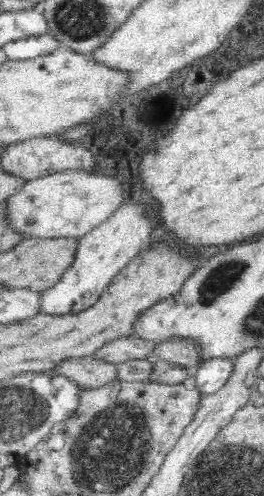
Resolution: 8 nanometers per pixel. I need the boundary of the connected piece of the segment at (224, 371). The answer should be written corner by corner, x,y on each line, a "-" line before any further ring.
205,358
197,368
192,370
190,383
205,395
219,390
229,380
233,364
226,358

